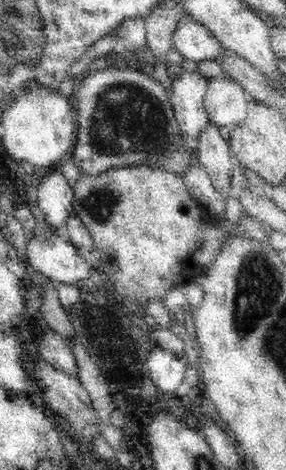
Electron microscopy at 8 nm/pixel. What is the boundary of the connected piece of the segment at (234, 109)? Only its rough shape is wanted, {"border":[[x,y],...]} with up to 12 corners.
{"border":[[229,75],[208,79],[203,94],[208,125],[245,121],[249,99]]}

